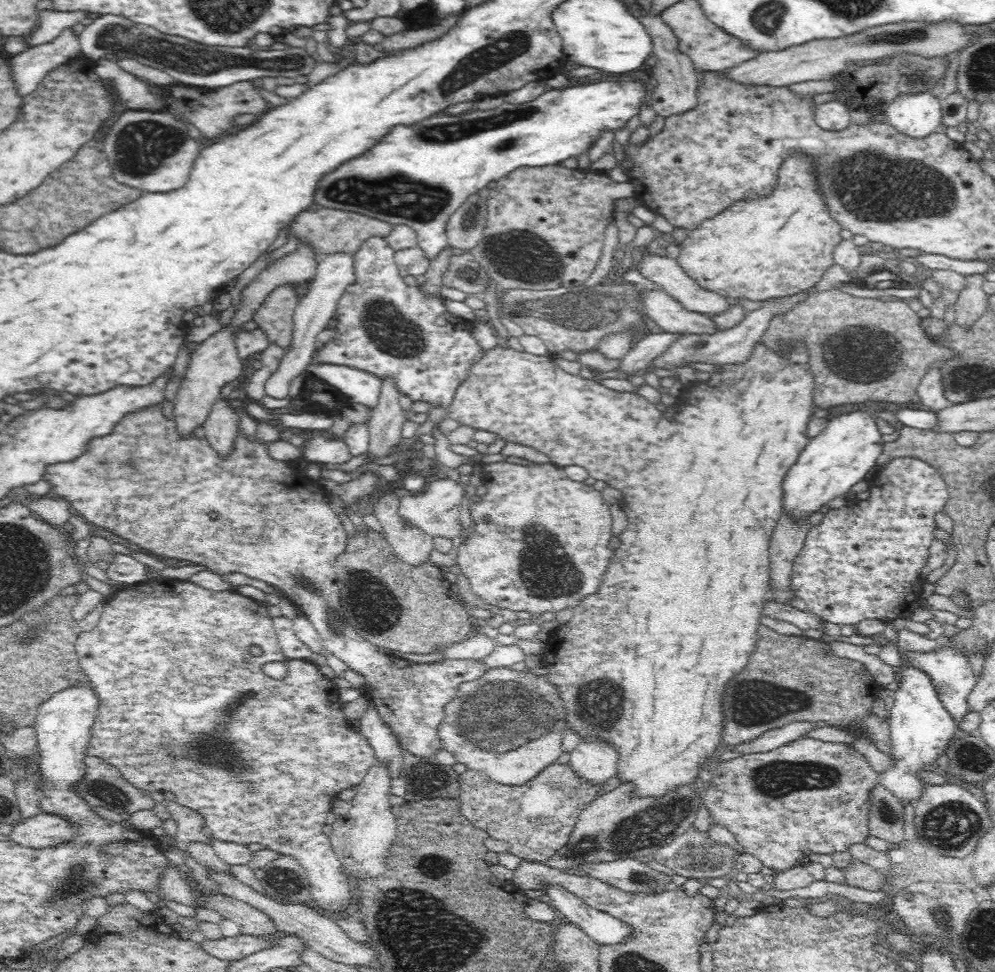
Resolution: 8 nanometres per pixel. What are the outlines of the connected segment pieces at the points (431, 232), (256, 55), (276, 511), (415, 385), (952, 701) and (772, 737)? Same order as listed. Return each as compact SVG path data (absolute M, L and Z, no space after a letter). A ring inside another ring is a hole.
M649 76L644 78L636 78L636 80L628 80L628 78L622 78L622 80L606 80L606 82L587 82L586 84L580 84L580 86L569 86L566 90L554 90L548 88L538 98L531 102L524 104L510 104L504 102L500 104L496 110L471 110L464 112L459 116L446 116L438 114L430 116L430 118L424 118L424 120L418 120L414 124L398 124L398 126L392 126L368 152L364 152L362 156L356 156L356 158L350 158L346 162L342 162L338 168L334 168L332 172L324 174L318 182L316 182L316 188L314 188L314 196L312 196L313 202L316 202L318 206L324 208L333 208L343 211L358 212L363 215L374 217L378 220L384 220L392 223L393 225L408 226L413 230L415 239L417 240L417 246L424 250L428 260L436 256L444 246L448 246L446 226L447 222L460 208L461 204L466 202L469 196L477 194L478 190L484 188L487 185L491 185L494 181L506 176L510 171L513 171L518 167L550 167L558 165L559 162L564 162L568 158L578 158L580 154L584 154L586 150L592 148L592 144L600 138L602 132L618 132L618 130L624 130L624 126L632 118L639 117L639 113L643 108L643 105L649 99L650 88L646 86L649 83Z
M105 13L93 17L94 20L78 35L81 53L85 57L92 62L100 59L117 61L134 58L146 66L167 71L178 83L218 88L238 81L260 80L264 76L295 78L307 75L316 64L316 60L304 48L268 51L257 47L206 47L178 36L160 33L150 26L133 23L130 19L114 14Z
M160 405L146 408L146 410L142 409L136 414L124 416L110 434L90 440L89 447L89 452L80 456L77 460L59 463L48 468L44 478L52 485L51 491L58 496L64 496L70 501L73 508L81 513L88 522L150 550L155 556L187 560L194 565L203 565L218 574L238 572L250 578L264 581L292 601L298 610L311 621L318 635L326 632L326 628L330 628L330 632L338 629L338 632L344 632L346 636L357 633L348 624L346 612L341 608L337 572L335 572L333 561L336 560L336 557L347 545L348 538L345 528L340 518L338 518L338 514L335 514L332 506L330 506L328 493L324 489L320 489L314 480L305 479L303 472L297 470L294 462L281 462L270 458L267 449L268 444L250 441L243 432L240 432L238 438L236 438L235 450L232 452L231 458L222 461L222 459L216 457L216 453L212 451L212 448L204 438L198 438L194 433L190 438L179 438L175 431L173 419L167 418L163 414ZM212 512L216 513L216 518L214 519L209 516L209 513Z
M374 236L374 238L366 240L366 242L362 244L362 247L353 255L354 276L356 276L356 281L344 290L344 294L342 294L338 300L335 300L335 309L331 316L331 318L334 318L334 328L332 328L332 330L334 330L334 338L328 340L328 342L324 342L324 344L322 343L320 348L313 350L309 358L309 364L313 364L313 366L318 366L318 364L333 364L333 366L345 366L346 368L351 368L351 370L367 372L367 374L371 374L382 381L391 380L391 382L395 384L395 390L397 390L399 394L404 394L406 398L410 398L412 404L423 403L429 404L431 408L448 409L450 404L452 404L457 386L468 378L470 368L486 354L486 350L482 349L482 345L480 345L478 339L474 337L473 323L448 312L446 304L444 303L446 299L441 295L436 295L436 293L428 293L428 291L422 287L422 284L418 286L408 286L408 284L404 282L404 277L400 274L397 264L395 263L395 252L392 251L392 248L388 247L388 242L386 242L384 238Z
M946 645L932 652L908 652L905 654L905 658L911 662L912 666L929 676L942 706L951 716L951 719L956 722L956 725L959 725L964 720L964 716L970 711L968 697L977 679L972 673L972 667L969 665L966 654L964 652L954 652L949 649L949 645Z
M792 721L787 723L784 726L780 726L780 728L774 728L774 730L764 732L764 734L756 738L756 740L752 740L752 742L727 749L731 749L739 754L769 751L794 742L816 728L816 724L810 721Z

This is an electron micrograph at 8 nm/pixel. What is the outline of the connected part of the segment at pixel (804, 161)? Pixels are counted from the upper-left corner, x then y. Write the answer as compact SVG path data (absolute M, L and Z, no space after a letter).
M794 151L784 157L775 176L776 186L770 190L770 194L736 200L720 214L706 218L688 230L688 236L680 245L680 256L676 258L678 264L702 287L732 301L746 298L762 302L812 289L834 265L834 250L843 240L840 235L842 225L830 216L826 200L820 194L814 166L814 157L802 151Z

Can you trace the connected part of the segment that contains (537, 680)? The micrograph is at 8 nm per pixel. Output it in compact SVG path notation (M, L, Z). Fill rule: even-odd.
M497 667L489 669L484 676L474 680L474 683L461 684L460 690L457 692L456 698L452 700L445 708L445 720L442 720L441 727L439 728L439 738L444 743L446 750L450 751L455 760L464 764L466 768L470 770L478 770L480 774L495 780L496 782L502 783L503 785L522 786L527 782L530 782L534 776L538 776L542 770L549 767L554 763L559 756L563 753L562 751L562 738L563 732L565 732L566 724L562 722L562 716L565 715L563 708L561 708L561 701L558 699L555 688L551 686L549 682L542 675L531 673L530 671L516 671L508 667Z

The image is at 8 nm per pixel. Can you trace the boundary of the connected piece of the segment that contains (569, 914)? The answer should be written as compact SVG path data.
M548 886L546 894L552 899L553 908L558 909L562 917L580 929L598 948L616 947L635 936L634 928L610 914L593 909L559 886Z

